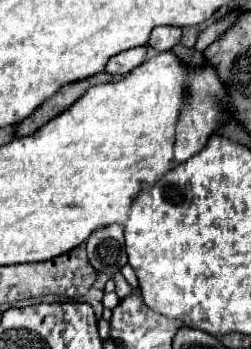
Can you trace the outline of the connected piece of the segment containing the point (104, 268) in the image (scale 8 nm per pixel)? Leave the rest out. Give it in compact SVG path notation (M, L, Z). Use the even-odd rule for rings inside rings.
M110 225L110 227L94 231L86 245L88 245L90 265L98 273L114 275L128 263L126 249L124 249L124 227L122 225Z

